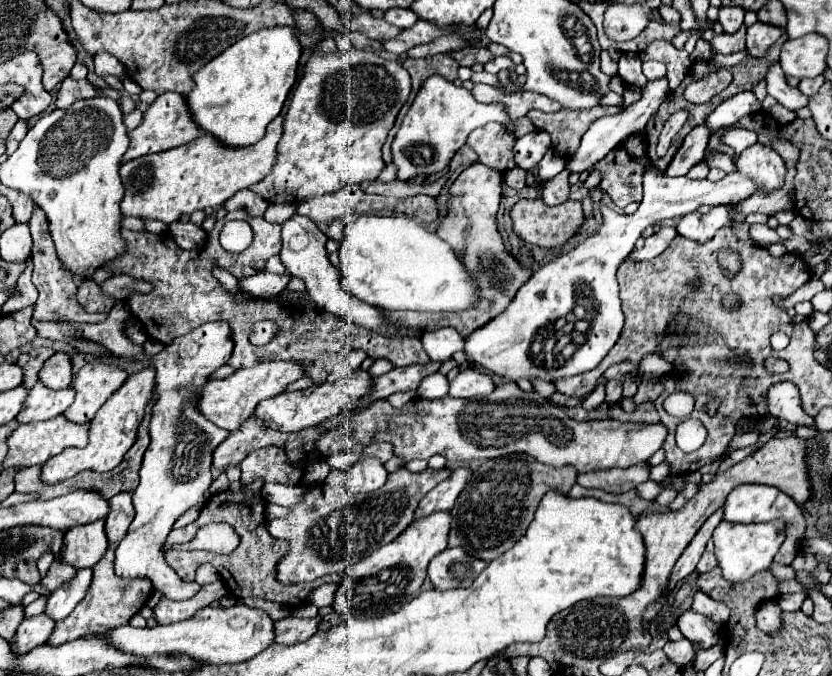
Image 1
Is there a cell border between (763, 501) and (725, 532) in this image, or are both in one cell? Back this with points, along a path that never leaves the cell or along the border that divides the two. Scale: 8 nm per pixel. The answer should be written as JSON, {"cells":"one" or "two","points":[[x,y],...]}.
{"cells":"two","points":[[724,520],[732,523],[761,523],[782,520],[783,524],[785,524],[786,538],[780,547],[779,553],[776,553],[773,562]]}

